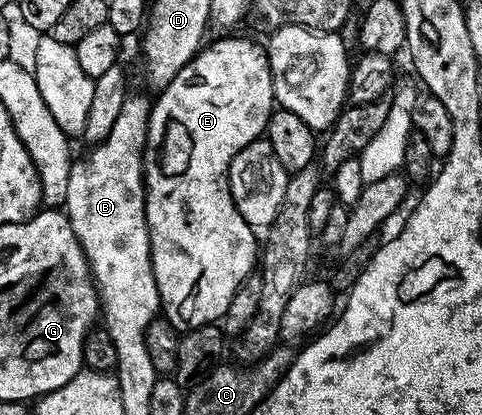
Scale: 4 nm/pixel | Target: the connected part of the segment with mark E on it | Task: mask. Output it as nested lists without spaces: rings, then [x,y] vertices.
[[[222,38],[219,42],[203,45],[198,55],[176,76],[167,86],[161,87],[162,94],[157,99],[153,99],[150,107],[150,123],[148,124],[148,140],[146,141],[146,160],[144,169],[146,172],[146,223],[150,233],[150,255],[152,256],[152,268],[156,276],[156,288],[162,301],[160,310],[175,330],[185,332],[195,330],[201,326],[209,326],[217,323],[226,315],[228,304],[232,304],[232,296],[242,286],[244,279],[255,269],[260,258],[260,242],[254,239],[255,227],[248,225],[244,216],[234,203],[234,197],[230,191],[230,165],[235,156],[248,144],[259,141],[265,135],[268,120],[273,116],[276,109],[276,99],[274,97],[274,81],[270,71],[270,62],[266,58],[266,51],[261,45],[249,42],[246,38]]]

